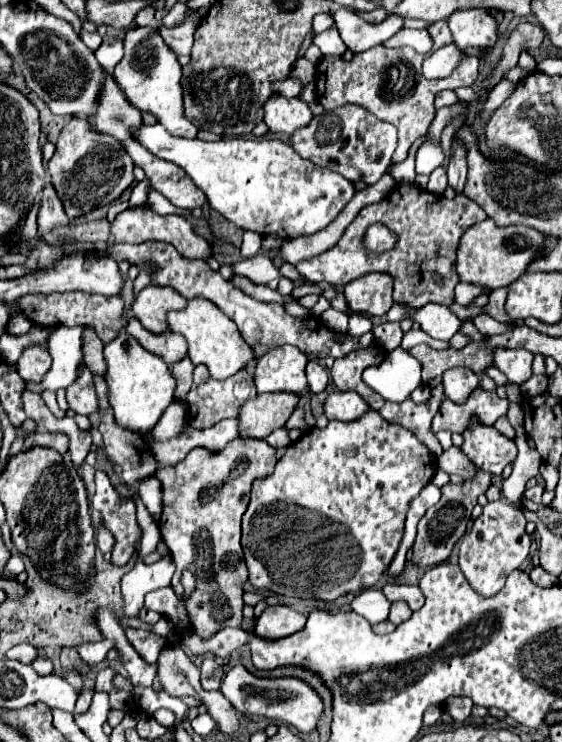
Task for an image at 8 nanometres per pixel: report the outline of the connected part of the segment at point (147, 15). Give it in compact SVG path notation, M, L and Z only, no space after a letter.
M143 8L143 10L137 14L135 22L137 22L139 26L157 26L155 10L153 10L153 8Z

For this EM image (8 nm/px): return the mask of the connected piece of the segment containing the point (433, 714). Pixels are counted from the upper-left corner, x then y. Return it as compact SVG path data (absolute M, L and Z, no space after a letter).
M439 704L439 706L431 706L431 708L427 708L427 712L425 712L425 716L423 716L423 724L425 724L425 726L435 724L435 722L441 718L443 710L445 710L445 704Z

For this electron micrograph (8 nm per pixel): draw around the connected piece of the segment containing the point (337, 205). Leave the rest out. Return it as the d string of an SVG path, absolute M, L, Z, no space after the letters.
M141 124L133 128L131 134L137 136L135 140L139 140L153 156L183 168L191 176L191 180L205 192L209 206L215 212L225 216L235 226L263 236L275 234L287 240L305 234L315 234L323 230L331 220L335 220L337 214L347 206L347 202L355 194L355 188L349 180L331 170L323 170L311 164L311 160L301 158L293 150L293 146L283 140L251 140L251 138L223 138L219 142L203 142L199 138L187 140L171 136L161 124Z

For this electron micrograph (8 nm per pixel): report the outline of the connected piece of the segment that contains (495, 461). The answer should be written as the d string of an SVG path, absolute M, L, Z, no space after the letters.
M471 424L471 428L463 434L465 456L481 470L487 470L495 476L503 474L507 464L513 464L517 458L517 446L513 440L503 436L493 426Z

